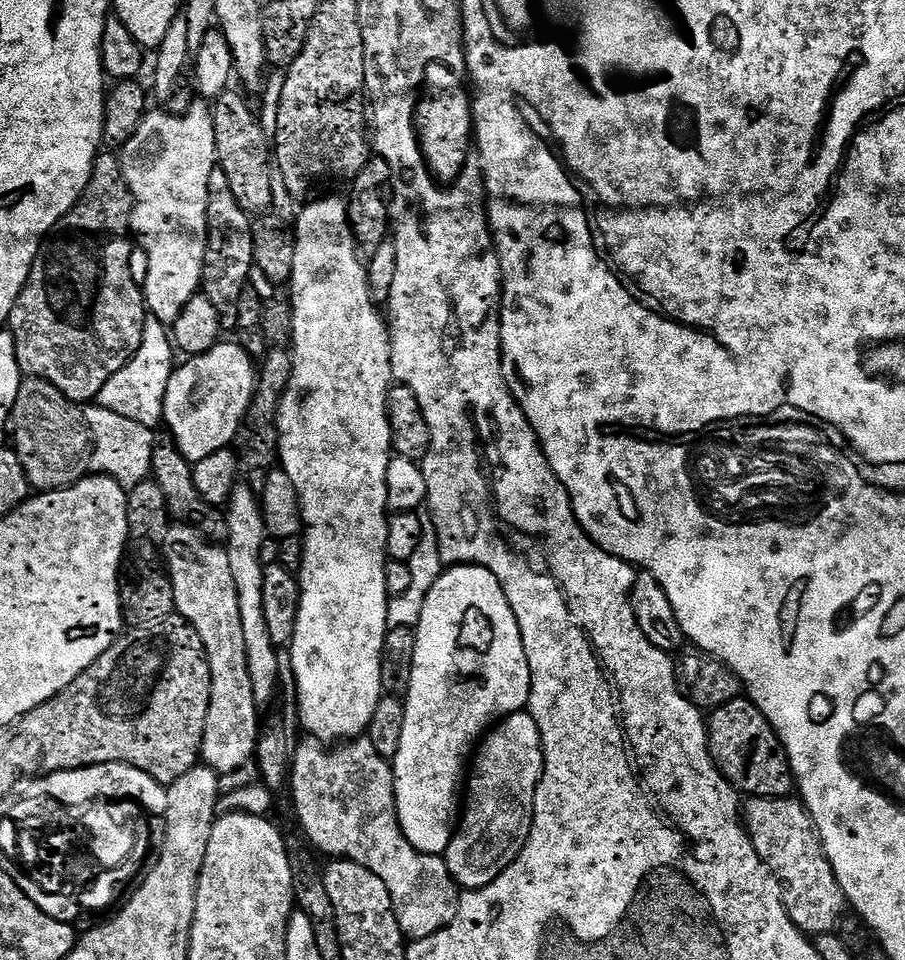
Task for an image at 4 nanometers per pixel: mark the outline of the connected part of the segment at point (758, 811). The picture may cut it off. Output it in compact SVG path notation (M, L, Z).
M753 796L743 805L742 815L756 855L765 869L773 872L771 875L782 889L786 910L800 931L813 937L835 933L844 908L846 912L844 891L838 886L808 809L796 798Z

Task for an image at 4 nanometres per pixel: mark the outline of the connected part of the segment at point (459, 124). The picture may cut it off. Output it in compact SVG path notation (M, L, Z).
M440 61L430 63L424 71L422 93L416 106L416 132L424 160L433 177L442 184L452 183L468 163L472 146L474 121L471 97L464 90L459 73Z

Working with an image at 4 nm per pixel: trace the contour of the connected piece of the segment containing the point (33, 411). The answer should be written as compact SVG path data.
M35 378L21 379L18 398L10 421L12 444L24 468L29 485L38 492L69 488L91 471L92 432L83 409L66 398L50 382Z

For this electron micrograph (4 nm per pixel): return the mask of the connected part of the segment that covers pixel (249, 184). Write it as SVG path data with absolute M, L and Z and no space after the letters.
M229 86L211 105L216 163L226 174L230 190L234 190L234 198L238 198L238 206L249 214L264 214L271 209L268 207L272 204L272 180L274 184L270 171L270 136L264 133L259 118L252 113L247 98L243 96L245 93L240 92Z

